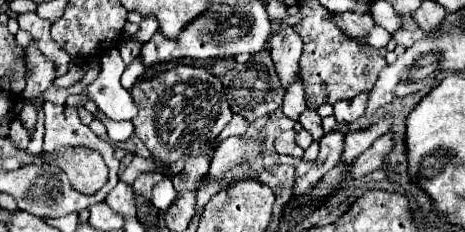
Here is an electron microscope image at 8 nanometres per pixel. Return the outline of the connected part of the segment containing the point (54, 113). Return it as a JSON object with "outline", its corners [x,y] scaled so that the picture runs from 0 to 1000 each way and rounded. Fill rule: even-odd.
{"outline":[[[95,444],[95,487],[99,487],[99,634],[95,651],[125,651],[138,634],[138,608],[151,608],[155,625],[181,625],[189,642],[206,642],[219,659],[237,763],[228,789],[224,832],[232,832],[249,789],[254,789],[254,711],[258,694],[245,668],[245,634],[228,608],[219,608],[211,582],[198,573],[189,539],[181,539],[168,504],[163,461],[146,453],[116,453],[116,444]]]}

